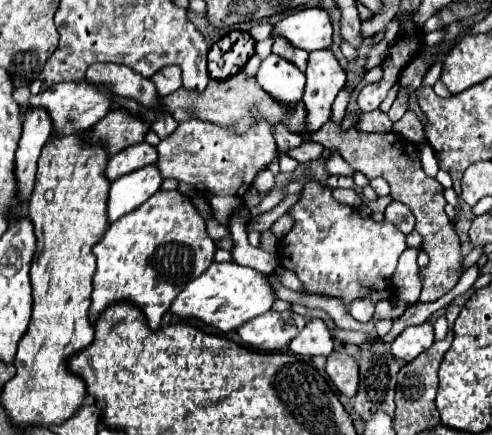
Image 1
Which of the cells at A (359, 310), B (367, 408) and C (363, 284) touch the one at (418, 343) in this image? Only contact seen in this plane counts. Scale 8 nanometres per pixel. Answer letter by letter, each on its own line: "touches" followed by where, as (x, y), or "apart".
A: apart
B: touches (393, 355)
C: apart

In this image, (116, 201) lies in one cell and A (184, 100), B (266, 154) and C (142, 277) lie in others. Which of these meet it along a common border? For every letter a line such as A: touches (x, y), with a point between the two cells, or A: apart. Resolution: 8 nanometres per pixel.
A: apart
B: touches (139, 169)
C: touches (135, 208)

